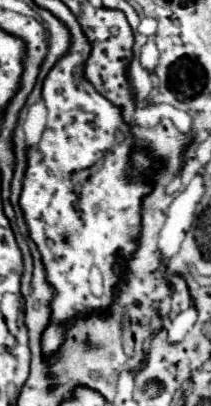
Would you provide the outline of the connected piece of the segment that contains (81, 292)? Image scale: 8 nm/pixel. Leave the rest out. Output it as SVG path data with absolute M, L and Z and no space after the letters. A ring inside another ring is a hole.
M77 22L65 24L71 34L71 46L67 54L63 54L55 66L49 70L47 78L43 80L41 100L49 110L47 126L39 144L29 146L27 150L27 170L23 178L23 190L19 196L19 206L23 210L29 236L37 244L43 264L47 270L47 280L55 288L55 298L51 304L51 324L43 334L43 354L51 356L59 350L65 330L63 324L75 316L85 316L91 310L105 312L115 298L115 284L119 282L113 266L125 262L135 250L139 240L139 224L141 224L141 200L151 192L151 184L131 180L133 168L129 166L129 154L133 150L133 138L129 126L123 122L121 112L113 106L107 98L103 98L85 78L83 78L83 64L89 56L91 48L87 38L83 36ZM97 168L81 186L75 188L73 174Z

